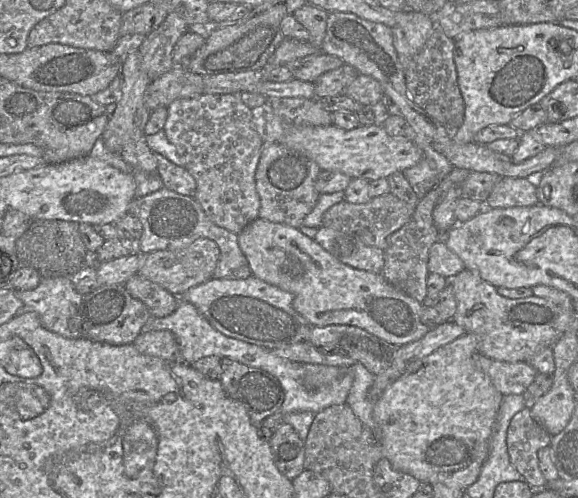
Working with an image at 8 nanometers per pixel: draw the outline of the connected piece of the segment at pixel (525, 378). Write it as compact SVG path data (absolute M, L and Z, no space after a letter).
M475 353L473 360L503 396L523 395L538 375L538 372L527 362L496 361L480 353Z

